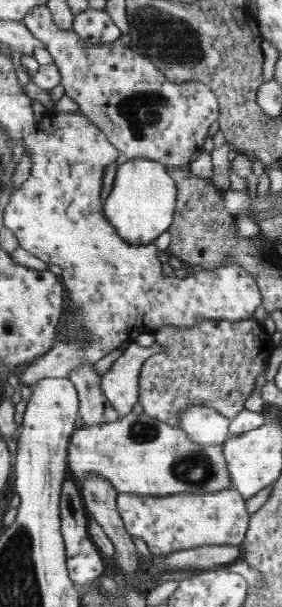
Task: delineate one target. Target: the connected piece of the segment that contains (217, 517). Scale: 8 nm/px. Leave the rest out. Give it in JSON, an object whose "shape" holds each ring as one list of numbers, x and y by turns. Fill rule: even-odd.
{"shape":[[234,488,209,494,172,494,161,498,119,493,117,508,127,530,141,538,151,555,156,556,205,545,238,546,245,537,250,516,245,510,245,500]]}

